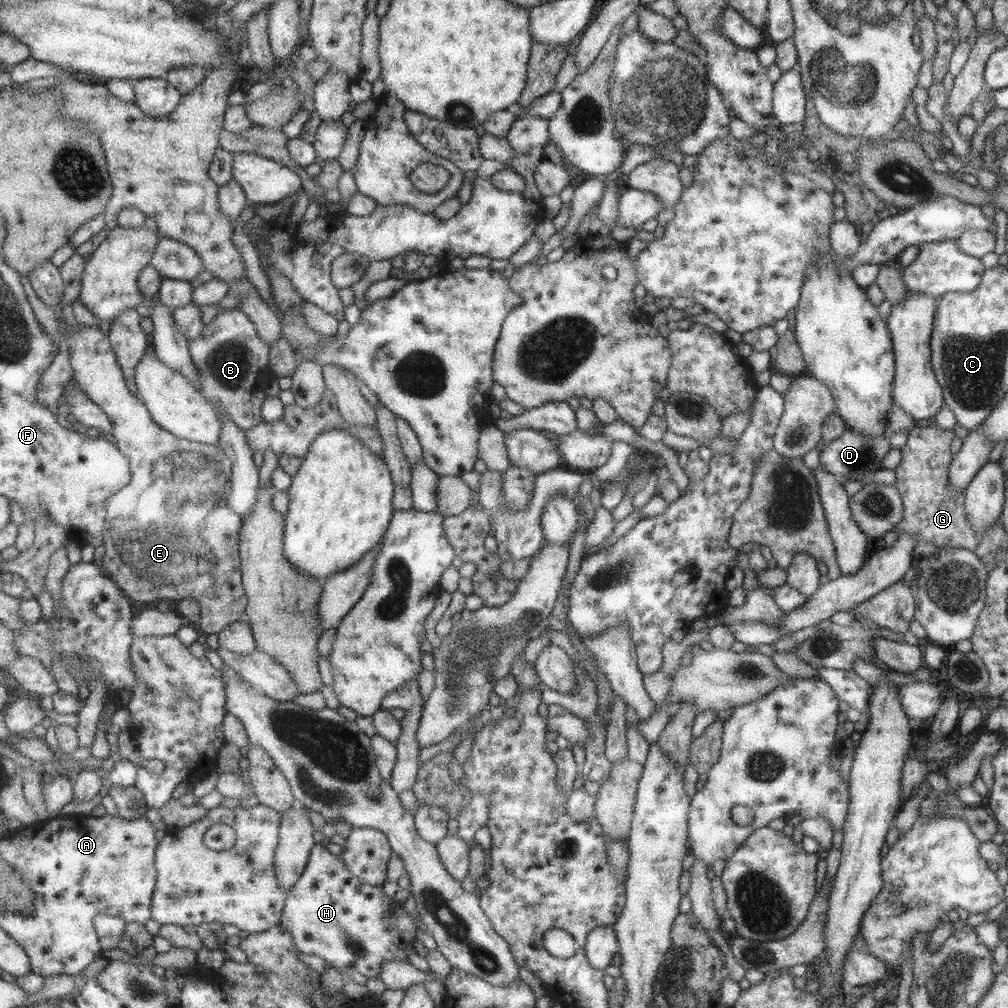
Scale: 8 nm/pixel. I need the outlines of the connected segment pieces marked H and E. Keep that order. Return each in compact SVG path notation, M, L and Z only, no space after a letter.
M317 843L303 877L299 878L295 889L289 893L282 923L285 929L293 933L293 939L301 953L317 955L341 974L352 968L367 978L379 977L385 962L408 961L409 954L415 953L419 924L403 908L401 902L385 894L382 885L366 884L350 871L342 854L335 856L323 844Z
M64 322L64 326L70 333L69 362L73 369L73 377L77 382L79 382L81 389L83 389L98 406L101 406L103 411L109 416L114 427L113 432L108 436L118 444L121 452L129 458L130 470L132 471L132 483L121 491L113 493L113 495L109 497L106 522L107 528L104 531L104 544L106 547L105 554L103 559L100 561L100 564L105 569L105 572L109 574L112 579L115 579L115 582L119 583L123 592L125 592L131 600L140 602L139 604L135 604L135 609L139 609L139 613L144 610L144 608L142 608L144 607L144 602L157 604L158 602L163 602L164 599L166 599L167 602L181 602L183 599L197 599L202 608L200 628L205 633L220 633L231 624L245 620L247 617L246 611L250 604L250 599L247 596L247 592L243 584L243 558L240 557L240 530L243 530L244 518L231 508L234 464L227 456L226 450L223 450L219 444L210 445L179 438L170 430L165 430L165 428L159 426L159 423L155 422L150 411L147 409L146 404L142 402L137 393L133 392L128 387L126 376L118 362L118 356L114 352L114 347L111 345L109 331L105 331L101 329L101 327L95 326L94 328L79 329L77 332L69 322Z

